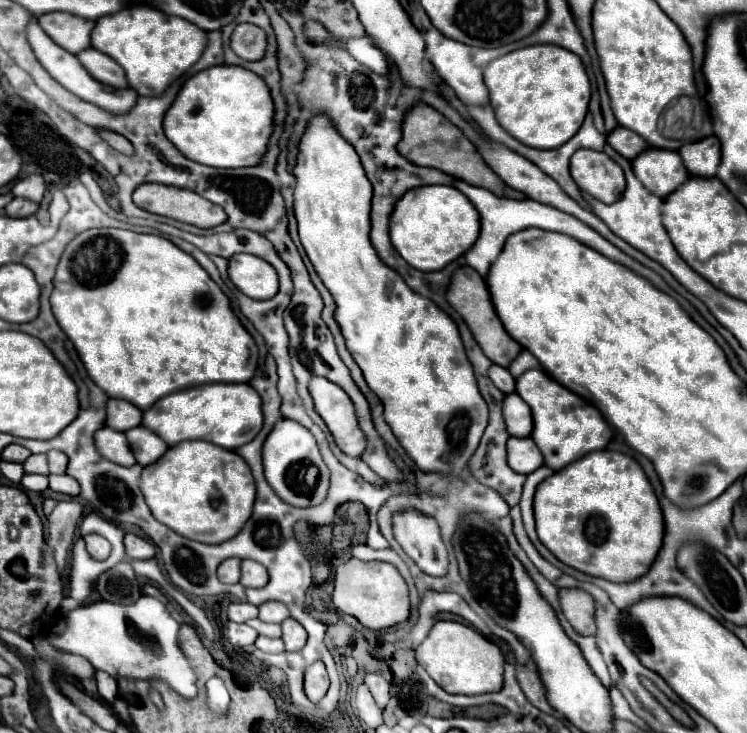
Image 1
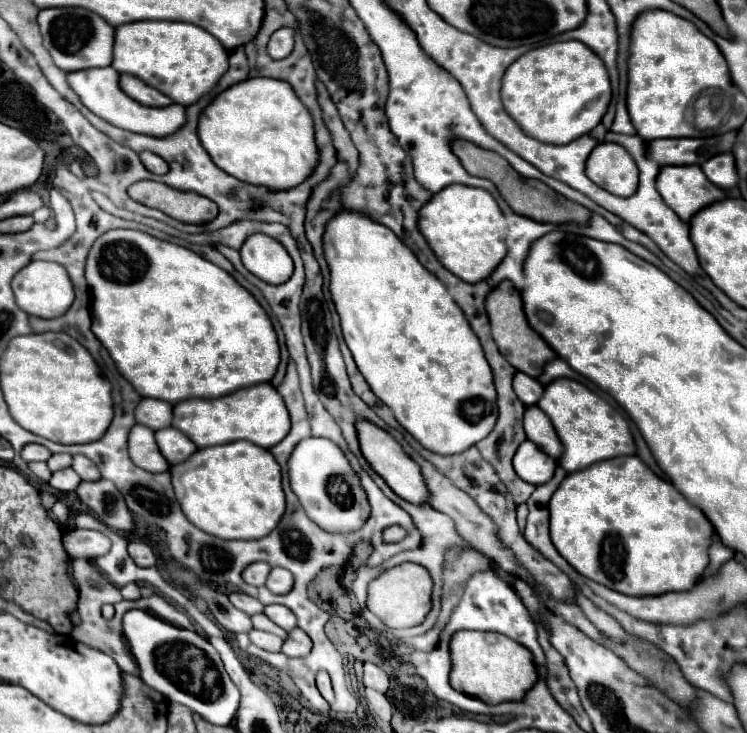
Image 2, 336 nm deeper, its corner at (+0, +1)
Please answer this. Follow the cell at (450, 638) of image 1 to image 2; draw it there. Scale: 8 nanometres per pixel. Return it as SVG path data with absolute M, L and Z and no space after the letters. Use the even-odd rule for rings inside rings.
M456 631L450 639L450 685L466 695L472 695L484 703L502 703L502 701L520 701L524 693L536 683L536 669L532 663L532 653L500 635L500 633L482 633L482 631Z

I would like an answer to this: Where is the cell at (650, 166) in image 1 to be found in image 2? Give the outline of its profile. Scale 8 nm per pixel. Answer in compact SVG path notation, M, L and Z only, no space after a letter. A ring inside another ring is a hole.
M666 165L666 167L662 167L658 177L656 177L656 189L660 191L660 195L668 203L668 207L686 223L702 207L726 197L726 193L720 187L712 185L704 177L704 173L702 173L702 169L698 165Z

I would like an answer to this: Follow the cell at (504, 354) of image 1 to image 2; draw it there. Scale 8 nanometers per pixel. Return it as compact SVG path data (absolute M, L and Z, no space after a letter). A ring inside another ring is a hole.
M502 281L494 291L488 293L486 313L490 319L490 327L492 327L492 339L496 341L498 349L502 353L510 353L508 363L514 369L518 369L530 377L538 377L542 373L542 367L556 357L556 353L550 349L550 345L536 331L532 331L528 327L524 311L522 311L520 291L510 281Z

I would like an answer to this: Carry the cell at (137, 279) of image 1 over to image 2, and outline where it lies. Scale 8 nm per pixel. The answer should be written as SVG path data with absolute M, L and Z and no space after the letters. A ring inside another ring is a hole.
M112 229L112 231L106 231L104 235L100 235L94 241L94 245L90 247L84 275L86 275L88 287L90 287L90 295L92 295L92 333L98 337L98 341L110 353L118 373L136 389L138 395L160 399L160 401L167 401L171 404L192 398L216 399L216 397L222 397L236 389L270 381L274 377L276 367L280 363L280 347L278 347L276 333L272 329L272 323L270 323L266 311L258 305L258 301L242 285L238 285L234 281L232 275L228 275L224 269L216 267L214 263L206 261L204 257L196 255L194 251L174 245L174 243L168 243L168 241L162 241L162 239L156 239L156 237L136 231L136 229Z

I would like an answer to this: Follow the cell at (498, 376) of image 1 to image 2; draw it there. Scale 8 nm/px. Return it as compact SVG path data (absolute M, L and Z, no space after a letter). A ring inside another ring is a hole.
M516 373L512 387L524 405L536 405L544 391L544 387L536 379L528 377L526 373Z

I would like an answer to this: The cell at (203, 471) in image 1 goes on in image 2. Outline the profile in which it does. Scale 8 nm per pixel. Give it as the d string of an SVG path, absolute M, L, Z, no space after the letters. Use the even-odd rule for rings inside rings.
M248 441L198 449L184 463L170 467L176 499L188 521L220 539L260 539L284 513L280 467L274 457Z

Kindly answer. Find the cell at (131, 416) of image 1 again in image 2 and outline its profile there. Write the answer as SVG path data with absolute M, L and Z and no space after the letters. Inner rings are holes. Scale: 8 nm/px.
M142 399L136 407L136 423L154 431L168 427L172 421L172 405L160 399Z

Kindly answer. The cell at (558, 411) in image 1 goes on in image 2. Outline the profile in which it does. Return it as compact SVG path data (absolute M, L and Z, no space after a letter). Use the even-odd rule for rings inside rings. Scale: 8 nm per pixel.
M574 379L552 381L544 389L544 397L538 401L538 407L550 417L560 437L562 453L558 457L558 465L568 473L586 469L596 461L636 453L636 445L626 419L616 409L612 409L602 397L598 397L594 391Z

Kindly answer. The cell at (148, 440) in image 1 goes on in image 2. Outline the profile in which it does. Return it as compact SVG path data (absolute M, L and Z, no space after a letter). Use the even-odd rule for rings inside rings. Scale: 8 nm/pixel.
M174 427L160 429L160 431L156 431L154 437L156 437L156 443L160 447L160 453L166 457L166 461L170 465L182 463L184 459L188 459L198 449L184 433L180 433Z

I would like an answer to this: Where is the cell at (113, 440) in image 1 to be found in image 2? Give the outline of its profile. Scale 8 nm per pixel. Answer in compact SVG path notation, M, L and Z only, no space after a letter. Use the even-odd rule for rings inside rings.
M134 425L128 435L128 455L132 463L144 471L164 473L168 471L168 461L160 455L160 449L154 439L154 431L144 425Z

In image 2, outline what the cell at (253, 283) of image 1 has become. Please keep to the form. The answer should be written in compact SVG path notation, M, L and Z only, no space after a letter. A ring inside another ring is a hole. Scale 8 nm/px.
M256 233L240 249L244 267L268 285L282 285L292 275L292 259L272 237Z

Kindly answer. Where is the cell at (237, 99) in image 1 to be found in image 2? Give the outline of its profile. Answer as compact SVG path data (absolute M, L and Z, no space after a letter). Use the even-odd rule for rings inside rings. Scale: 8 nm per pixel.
M252 77L248 81L240 81L240 85L232 85L224 93L218 93L210 105L200 113L198 125L200 143L206 147L210 159L228 175L252 183L264 185L268 189L292 189L296 183L304 181L318 163L318 149L314 143L314 123L308 109L300 103L294 89L286 81L268 79L268 77Z

